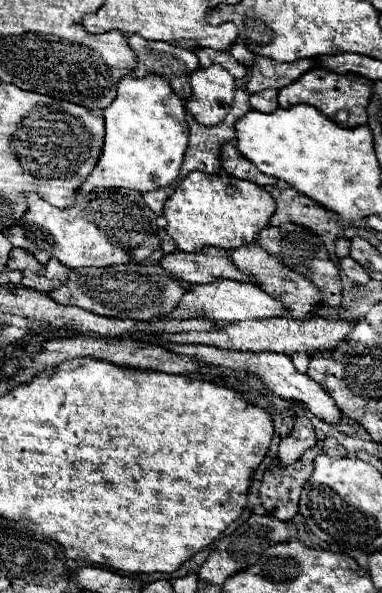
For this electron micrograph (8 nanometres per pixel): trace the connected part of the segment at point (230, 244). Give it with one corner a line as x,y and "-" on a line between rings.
203,171
189,173
163,207
163,215
169,223
167,233
181,251
199,251
209,245
237,249
253,243
273,213
275,199
265,191
265,187
227,173
209,175

